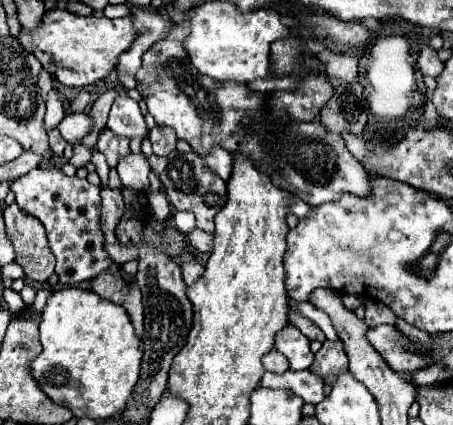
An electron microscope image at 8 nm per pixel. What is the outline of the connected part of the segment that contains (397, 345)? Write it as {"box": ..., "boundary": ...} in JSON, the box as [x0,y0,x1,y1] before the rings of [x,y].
{"box":[367,324,431,374],"boundary":[[[387,324],[375,326],[367,332],[367,338],[379,350],[379,354],[387,360],[387,364],[399,374],[415,372],[431,364],[431,358],[415,354],[413,350],[405,348],[407,342],[403,340],[401,332],[397,332],[393,326],[387,326]]]}

